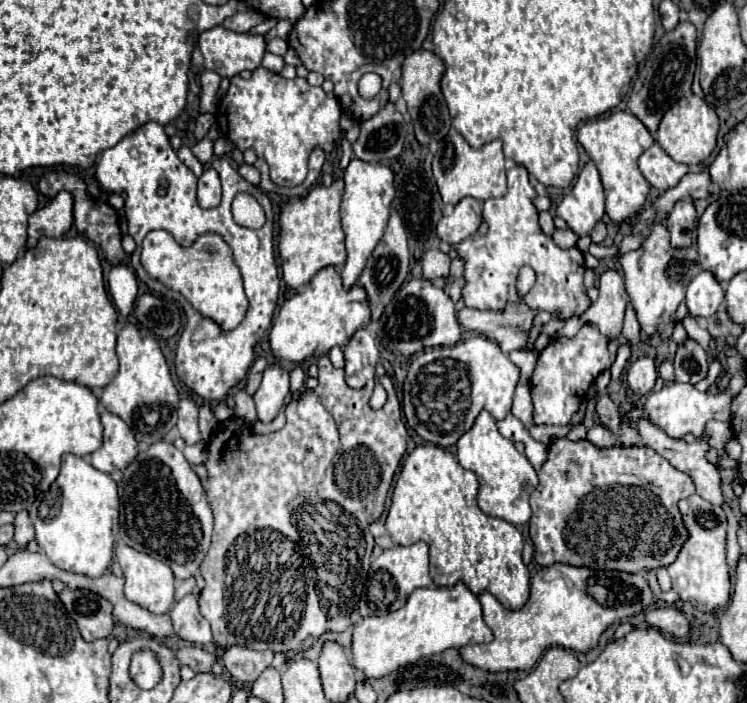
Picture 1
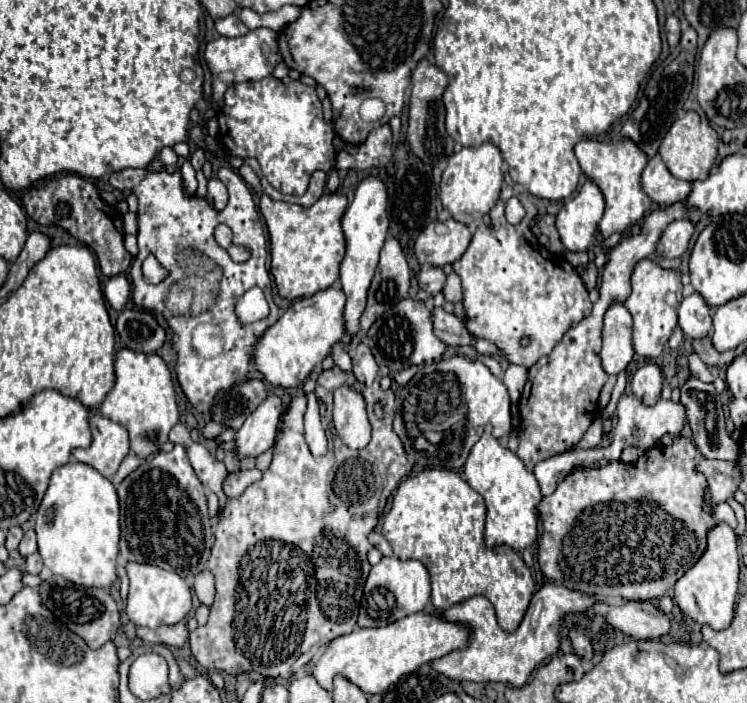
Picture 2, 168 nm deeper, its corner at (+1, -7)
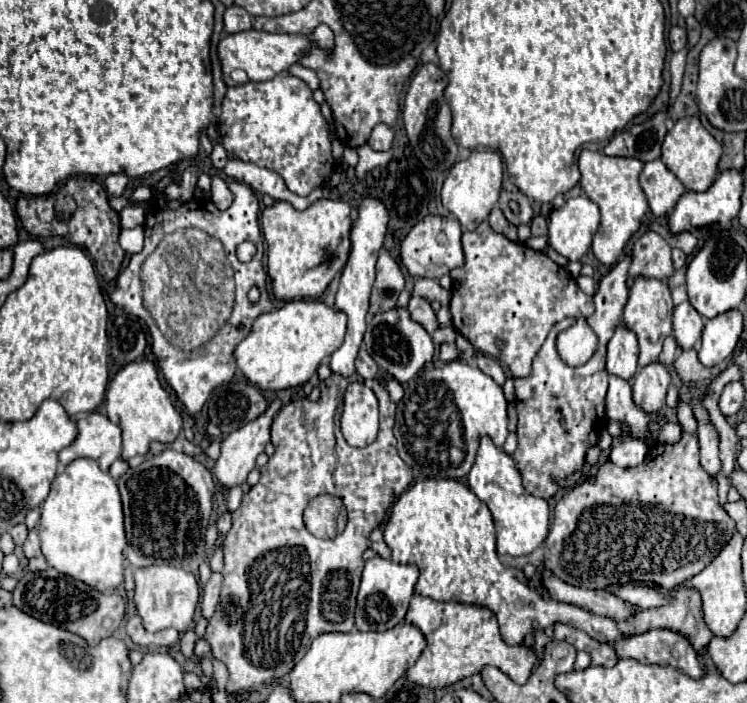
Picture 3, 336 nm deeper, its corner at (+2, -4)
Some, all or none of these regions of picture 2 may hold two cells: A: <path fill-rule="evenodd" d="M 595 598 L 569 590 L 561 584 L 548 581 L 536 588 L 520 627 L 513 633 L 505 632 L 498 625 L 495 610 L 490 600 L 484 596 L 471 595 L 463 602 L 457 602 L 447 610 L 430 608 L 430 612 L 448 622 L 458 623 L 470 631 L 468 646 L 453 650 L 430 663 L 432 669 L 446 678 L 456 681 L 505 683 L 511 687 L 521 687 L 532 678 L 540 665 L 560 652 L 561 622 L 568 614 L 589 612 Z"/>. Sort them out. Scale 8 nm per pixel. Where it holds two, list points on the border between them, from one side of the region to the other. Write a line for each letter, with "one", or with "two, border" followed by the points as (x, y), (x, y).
A: one

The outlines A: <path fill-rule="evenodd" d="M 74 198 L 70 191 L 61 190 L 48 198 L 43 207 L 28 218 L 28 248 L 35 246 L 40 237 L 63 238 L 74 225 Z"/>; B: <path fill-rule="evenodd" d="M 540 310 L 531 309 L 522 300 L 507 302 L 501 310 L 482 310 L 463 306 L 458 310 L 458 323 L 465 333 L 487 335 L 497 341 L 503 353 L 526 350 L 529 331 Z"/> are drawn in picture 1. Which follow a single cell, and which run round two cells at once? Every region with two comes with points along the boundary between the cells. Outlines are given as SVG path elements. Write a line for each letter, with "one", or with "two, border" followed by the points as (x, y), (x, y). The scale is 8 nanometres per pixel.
A: one
B: one

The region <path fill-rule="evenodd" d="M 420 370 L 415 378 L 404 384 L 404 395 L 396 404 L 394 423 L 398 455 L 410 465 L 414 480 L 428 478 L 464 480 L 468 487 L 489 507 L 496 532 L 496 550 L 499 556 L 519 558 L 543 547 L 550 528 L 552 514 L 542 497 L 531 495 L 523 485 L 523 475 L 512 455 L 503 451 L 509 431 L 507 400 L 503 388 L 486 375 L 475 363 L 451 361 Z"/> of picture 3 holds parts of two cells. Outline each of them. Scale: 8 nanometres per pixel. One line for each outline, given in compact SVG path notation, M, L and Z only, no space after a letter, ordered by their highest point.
M463 360L451 361L420 370L415 378L404 384L404 395L396 404L394 423L398 455L410 465L414 480L428 478L465 480L475 462L481 437L489 435L496 447L502 447L509 431L507 400L503 388L486 375L475 363Z
M489 435L481 437L475 462L464 481L491 511L499 556L519 558L543 547L551 524L550 507L545 499L527 491L523 485L523 475L513 456L503 451L502 447L496 447Z

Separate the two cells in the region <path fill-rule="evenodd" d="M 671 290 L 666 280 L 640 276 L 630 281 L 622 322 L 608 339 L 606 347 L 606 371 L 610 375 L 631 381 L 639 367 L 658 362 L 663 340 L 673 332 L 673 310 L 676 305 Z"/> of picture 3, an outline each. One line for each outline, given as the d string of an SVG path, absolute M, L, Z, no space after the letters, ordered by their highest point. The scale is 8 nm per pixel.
M640 276L630 281L629 298L625 304L622 322L632 329L637 337L639 367L658 362L663 340L673 332L673 310L676 305L673 303L671 290L666 280Z
M623 322L617 325L606 347L606 371L610 375L632 380L638 366L639 347L635 332Z

